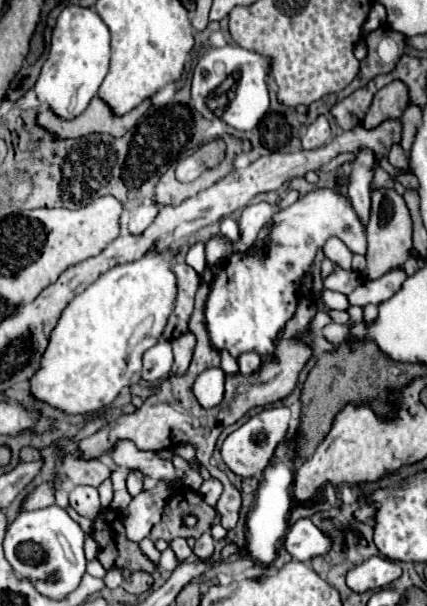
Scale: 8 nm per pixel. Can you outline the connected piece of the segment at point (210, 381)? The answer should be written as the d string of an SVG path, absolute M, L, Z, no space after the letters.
M207 368L197 376L193 392L203 408L213 408L221 404L223 382L225 382L225 372L221 368Z

